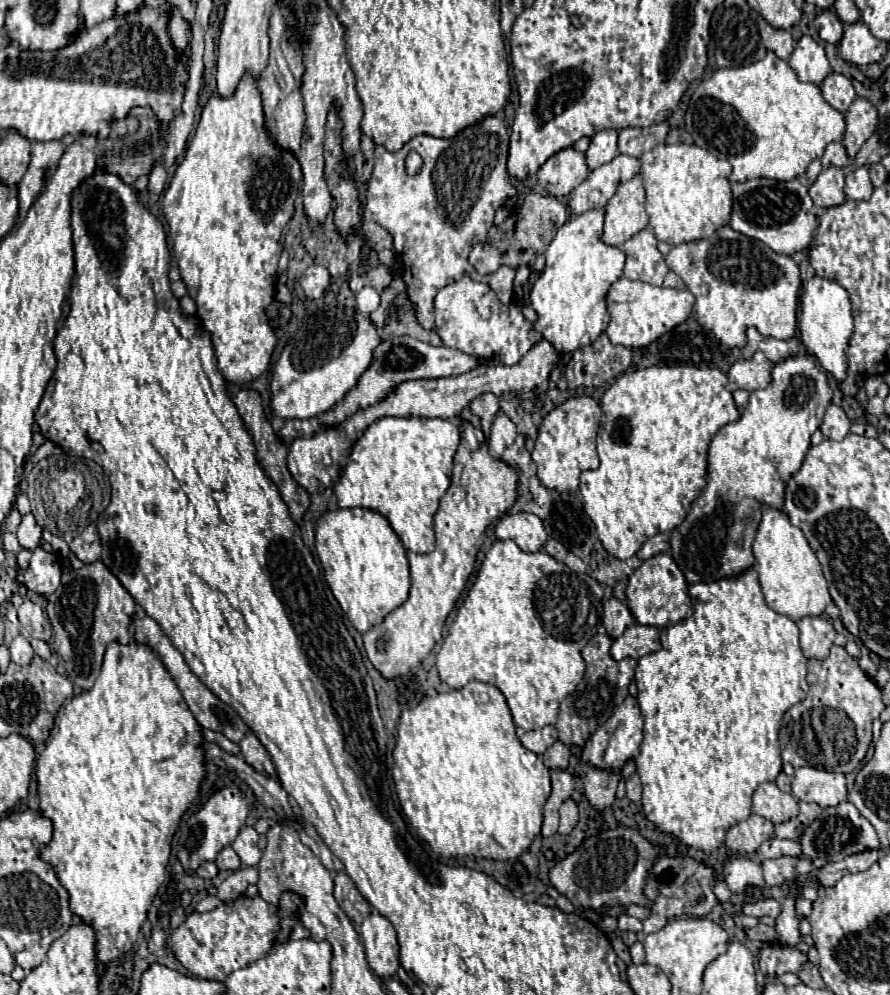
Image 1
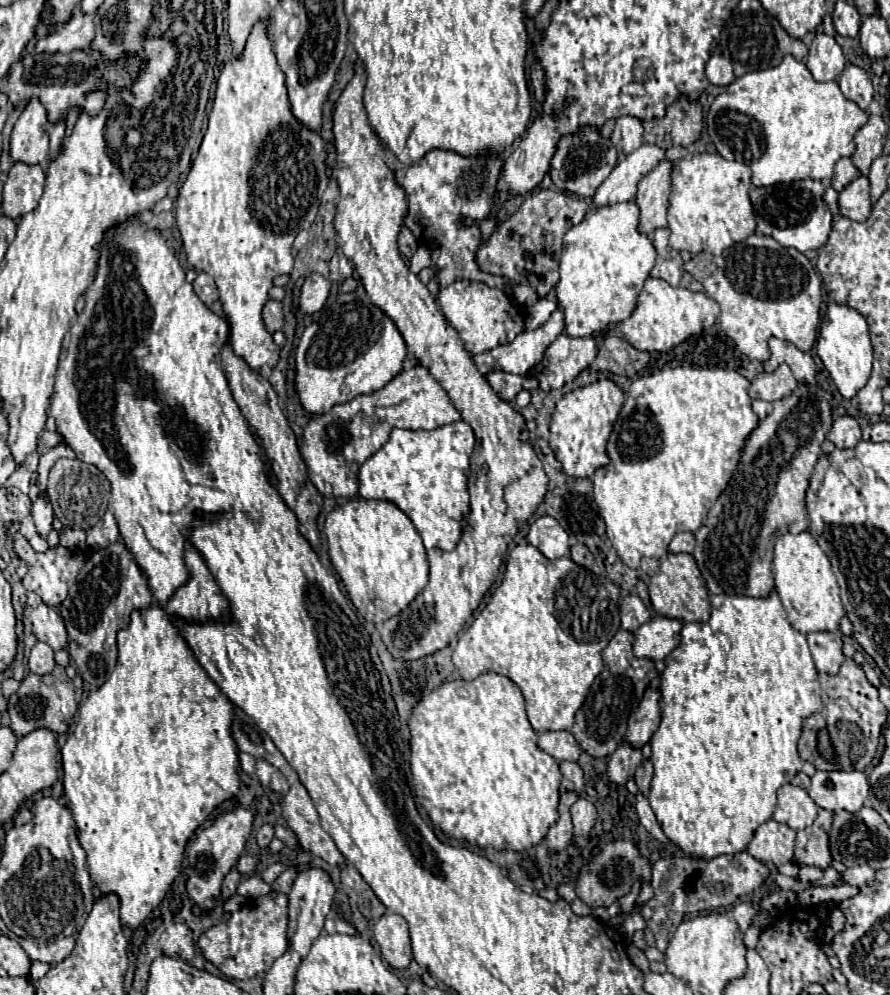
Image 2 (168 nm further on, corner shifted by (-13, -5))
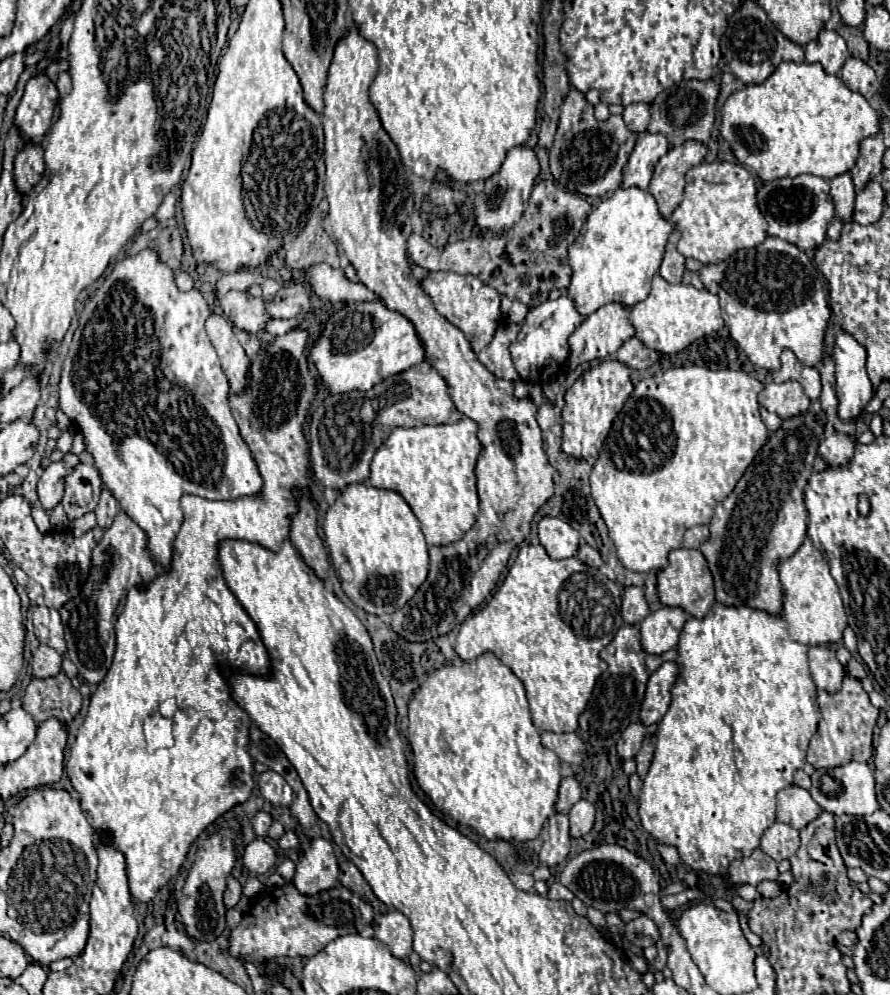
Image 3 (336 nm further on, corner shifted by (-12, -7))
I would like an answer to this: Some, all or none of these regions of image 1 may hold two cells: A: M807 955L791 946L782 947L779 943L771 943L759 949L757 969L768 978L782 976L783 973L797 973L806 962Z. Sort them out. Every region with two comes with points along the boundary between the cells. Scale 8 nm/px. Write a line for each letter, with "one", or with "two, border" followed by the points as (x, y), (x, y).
A: one

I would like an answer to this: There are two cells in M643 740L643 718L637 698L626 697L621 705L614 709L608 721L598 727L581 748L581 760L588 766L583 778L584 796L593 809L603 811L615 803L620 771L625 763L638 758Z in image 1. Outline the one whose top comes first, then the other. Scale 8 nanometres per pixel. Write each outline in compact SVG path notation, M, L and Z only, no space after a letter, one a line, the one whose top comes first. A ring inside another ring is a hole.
M626 697L621 705L614 709L608 721L598 727L581 748L581 760L588 767L612 772L620 772L625 763L638 758L643 740L643 718L637 698Z
M588 767L583 778L584 796L593 809L603 811L615 803L620 772Z

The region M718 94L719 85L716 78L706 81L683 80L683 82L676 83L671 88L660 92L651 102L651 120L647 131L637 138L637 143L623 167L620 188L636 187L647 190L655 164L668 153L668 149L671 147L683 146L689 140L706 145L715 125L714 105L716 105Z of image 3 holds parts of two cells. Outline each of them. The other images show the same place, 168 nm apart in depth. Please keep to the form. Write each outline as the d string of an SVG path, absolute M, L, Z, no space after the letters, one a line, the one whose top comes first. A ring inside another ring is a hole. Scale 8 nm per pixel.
M716 78L701 80L683 80L672 85L671 88L660 92L651 102L651 120L647 126L650 134L662 134L671 147L683 146L689 140L707 144L715 125L716 99L719 94L719 85Z
M662 134L639 135L628 161L623 167L622 182L620 188L636 187L647 190L652 178L655 164L671 148L668 140Z

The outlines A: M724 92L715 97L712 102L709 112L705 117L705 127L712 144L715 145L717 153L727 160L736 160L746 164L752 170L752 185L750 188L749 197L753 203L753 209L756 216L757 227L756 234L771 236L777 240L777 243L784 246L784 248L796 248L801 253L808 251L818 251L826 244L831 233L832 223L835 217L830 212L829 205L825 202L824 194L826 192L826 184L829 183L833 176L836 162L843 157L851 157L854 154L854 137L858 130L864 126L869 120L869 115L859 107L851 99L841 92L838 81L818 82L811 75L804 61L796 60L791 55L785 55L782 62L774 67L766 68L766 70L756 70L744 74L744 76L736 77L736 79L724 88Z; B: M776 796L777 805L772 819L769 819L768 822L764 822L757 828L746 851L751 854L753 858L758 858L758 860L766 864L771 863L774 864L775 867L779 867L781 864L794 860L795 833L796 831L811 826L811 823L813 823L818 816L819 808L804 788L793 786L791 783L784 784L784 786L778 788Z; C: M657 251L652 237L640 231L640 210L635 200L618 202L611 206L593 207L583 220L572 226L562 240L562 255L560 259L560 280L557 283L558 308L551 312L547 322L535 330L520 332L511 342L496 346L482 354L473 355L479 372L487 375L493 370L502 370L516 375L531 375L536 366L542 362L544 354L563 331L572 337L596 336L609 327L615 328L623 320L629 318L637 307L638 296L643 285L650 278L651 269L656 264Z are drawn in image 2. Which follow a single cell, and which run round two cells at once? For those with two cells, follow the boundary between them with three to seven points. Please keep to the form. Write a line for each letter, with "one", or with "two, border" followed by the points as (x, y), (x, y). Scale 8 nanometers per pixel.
A: two, border (825, 182), (819, 179), (805, 178), (764, 186), (753, 186)
B: two, border (771, 819), (786, 823), (796, 830)
C: two, border (558, 307), (563, 311), (564, 331)

